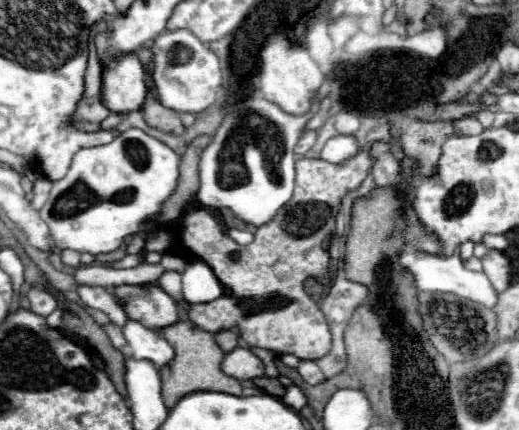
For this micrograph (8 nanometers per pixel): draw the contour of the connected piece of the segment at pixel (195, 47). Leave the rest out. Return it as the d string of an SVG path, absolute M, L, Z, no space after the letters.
M180 29L168 35L160 35L154 45L154 83L158 97L164 107L170 107L178 113L202 113L218 99L222 87L222 73L218 57L190 31Z

